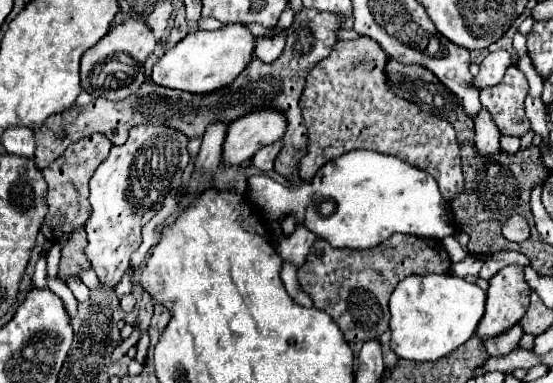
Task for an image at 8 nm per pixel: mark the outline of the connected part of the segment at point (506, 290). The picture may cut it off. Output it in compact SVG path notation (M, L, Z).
M508 265L500 269L486 291L486 313L476 329L476 337L486 341L514 327L530 305L530 287L522 277L520 265Z

